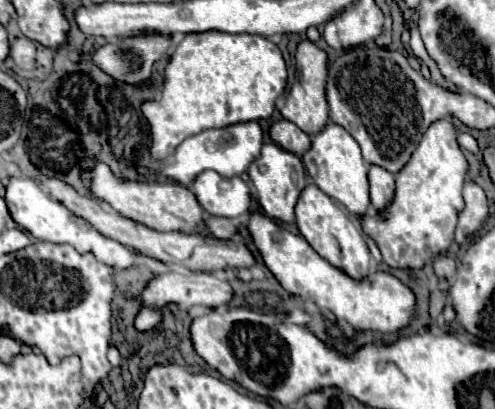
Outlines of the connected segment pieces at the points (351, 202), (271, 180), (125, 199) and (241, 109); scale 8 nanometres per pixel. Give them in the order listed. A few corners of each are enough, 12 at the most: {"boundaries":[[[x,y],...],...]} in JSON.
{"boundaries":[[[336,123],[312,137],[308,175],[352,219],[370,211],[358,143]],[[266,143],[248,167],[270,219],[294,223],[302,161]],[[98,163],[90,191],[156,231],[204,233],[204,209],[178,183],[120,181]],[[186,35],[144,101],[150,157],[268,119],[286,87],[260,35]]]}

